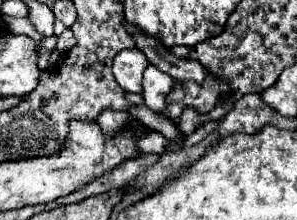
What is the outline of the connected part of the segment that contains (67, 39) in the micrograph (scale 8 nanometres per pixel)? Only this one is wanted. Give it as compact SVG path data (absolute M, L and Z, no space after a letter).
M67 29L63 35L59 35L59 37L57 37L56 49L61 53L69 51L69 49L72 49L75 45L76 39L71 29Z

